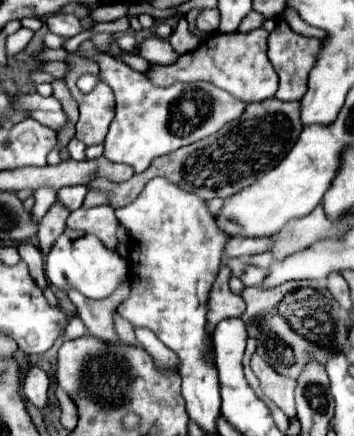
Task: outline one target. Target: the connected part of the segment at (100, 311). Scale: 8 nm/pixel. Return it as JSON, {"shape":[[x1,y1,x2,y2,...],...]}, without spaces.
{"shape":[[127,280,127,282,121,282,121,288,117,288,117,292,113,292,105,300,91,300,91,298,79,294,77,290,73,290,69,294,69,298,77,306,77,314,85,322,87,332,93,338,99,338,103,342,119,342,119,336,117,336,115,324,113,324,113,314,115,314,117,306,129,294,131,294,131,284]]}

